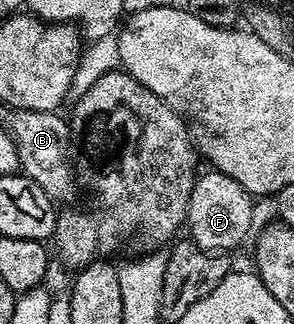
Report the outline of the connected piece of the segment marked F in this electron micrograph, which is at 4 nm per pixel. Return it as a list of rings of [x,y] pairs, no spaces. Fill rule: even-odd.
[[[216,171],[202,172],[193,183],[187,214],[188,236],[193,244],[210,253],[221,253],[241,245],[253,229],[254,198],[235,179]]]

